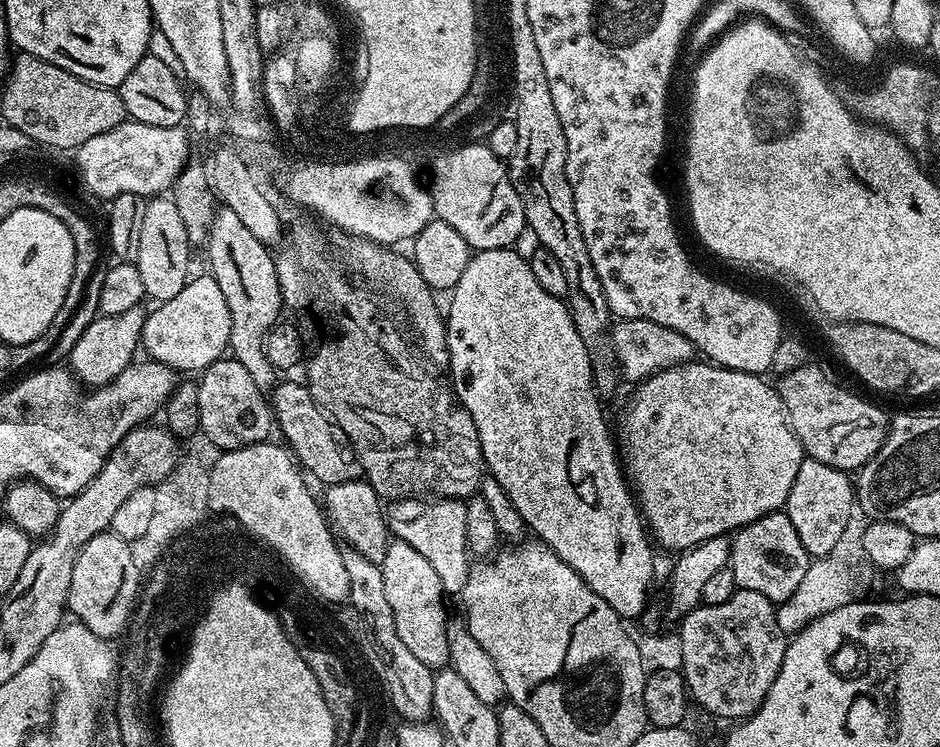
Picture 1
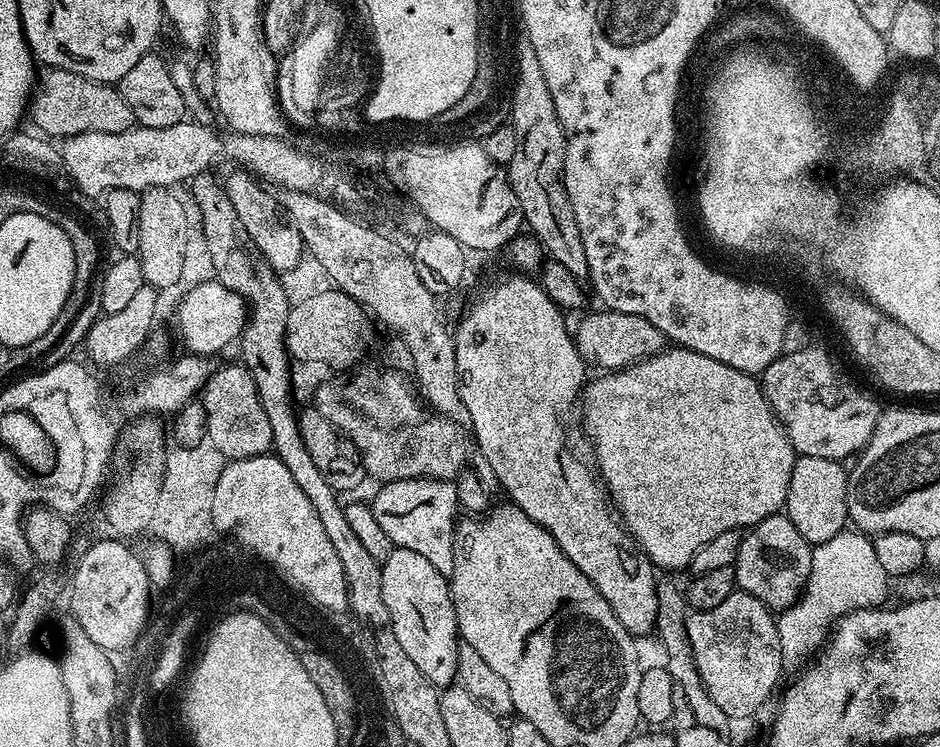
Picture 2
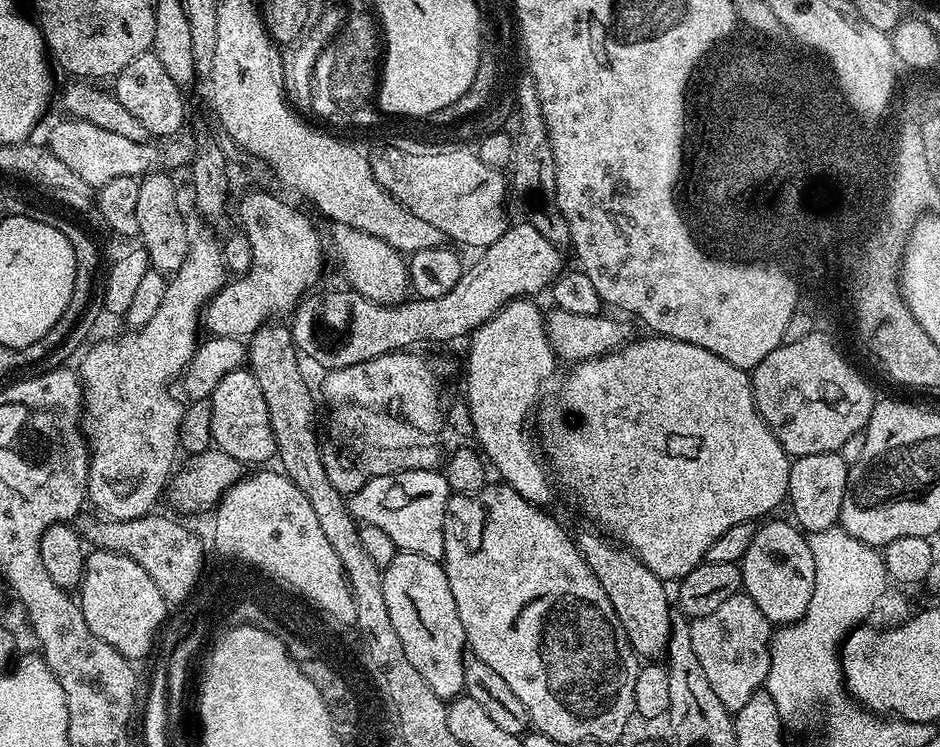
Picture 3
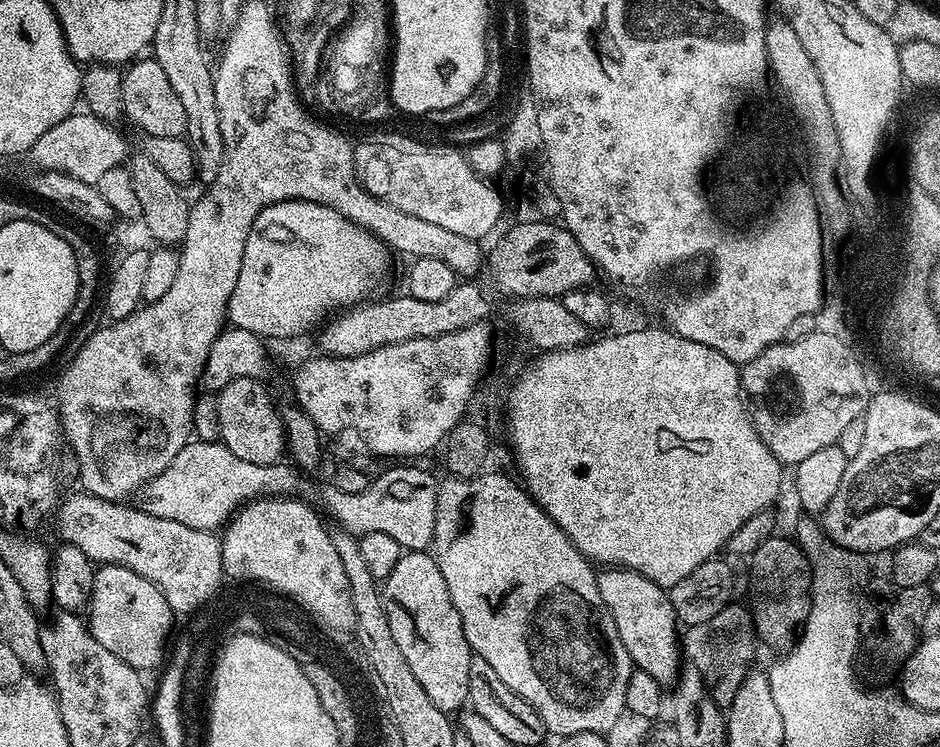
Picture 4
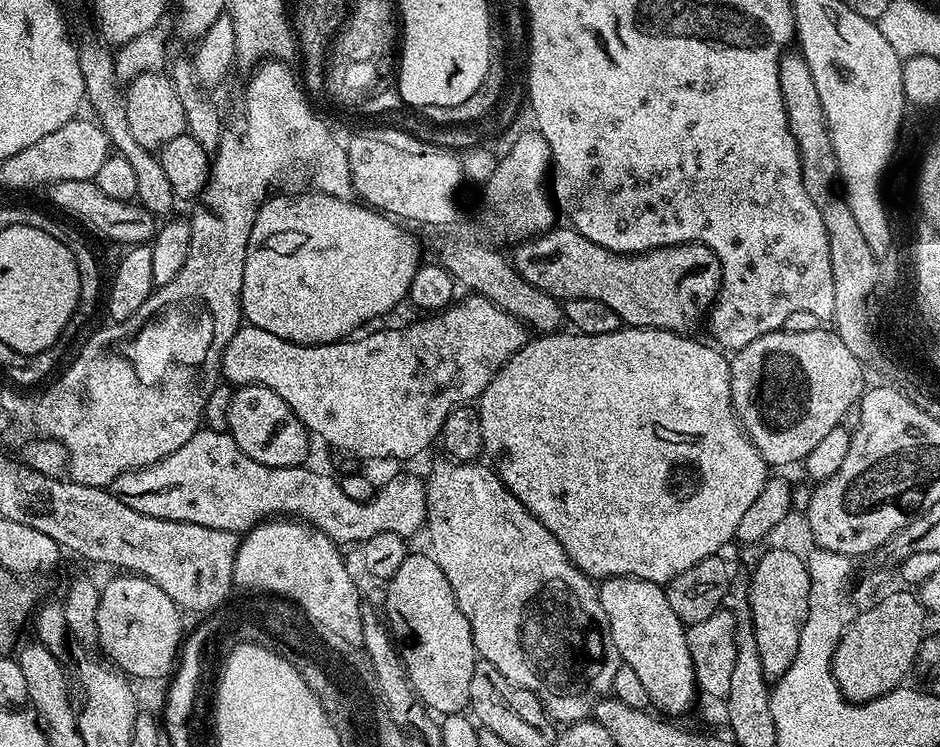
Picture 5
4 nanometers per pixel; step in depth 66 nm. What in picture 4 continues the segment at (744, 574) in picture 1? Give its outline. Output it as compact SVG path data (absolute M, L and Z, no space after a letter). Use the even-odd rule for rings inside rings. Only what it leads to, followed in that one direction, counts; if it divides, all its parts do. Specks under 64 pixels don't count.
M780 535L768 536L750 557L750 563L752 563L752 604L750 603L750 613L752 623L755 625L755 635L763 643L765 640L770 647L784 650L793 643L794 637L799 633L810 610L812 567L808 565L807 554L800 549L800 545L796 543L795 539L788 537L787 540L786 537Z

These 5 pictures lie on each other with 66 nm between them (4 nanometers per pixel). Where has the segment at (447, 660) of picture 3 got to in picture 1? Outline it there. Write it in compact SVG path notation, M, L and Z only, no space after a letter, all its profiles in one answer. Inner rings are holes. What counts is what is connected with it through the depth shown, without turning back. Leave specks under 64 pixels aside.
M393 539L386 550L386 558L381 562L382 579L386 582L386 599L390 601L390 610L394 610L394 626L398 626L398 636L402 642L410 649L410 654L418 658L418 662L426 662L426 666L433 670L439 670L448 664L448 639L446 630L450 613L444 609L444 599L446 593L434 566L414 550L404 540Z

